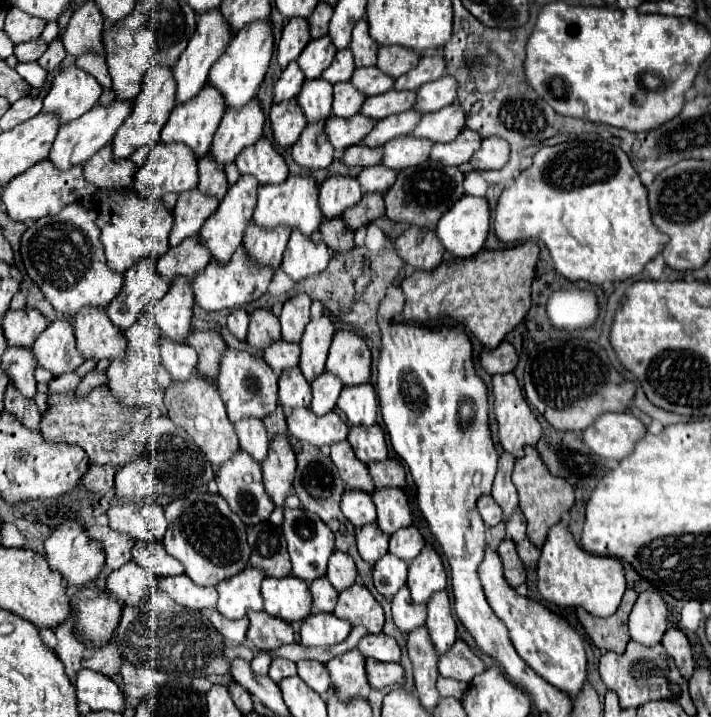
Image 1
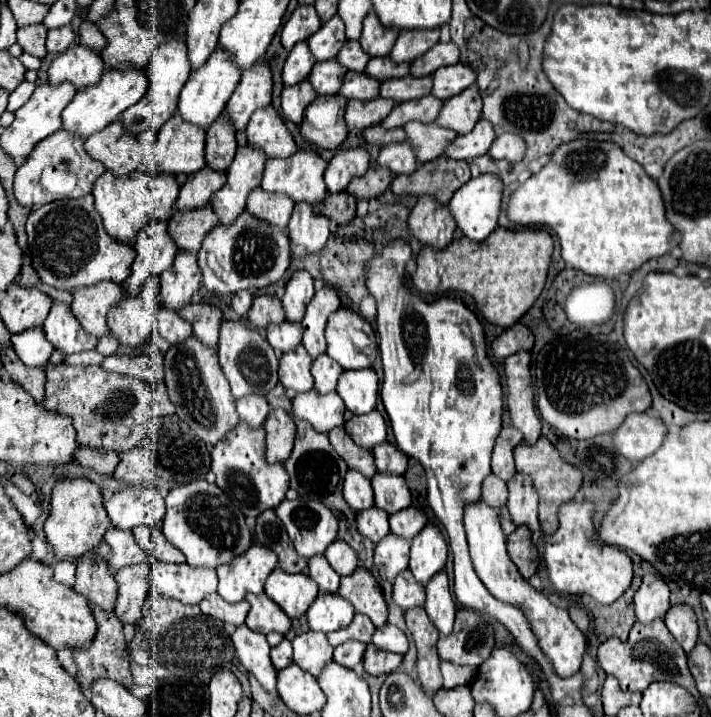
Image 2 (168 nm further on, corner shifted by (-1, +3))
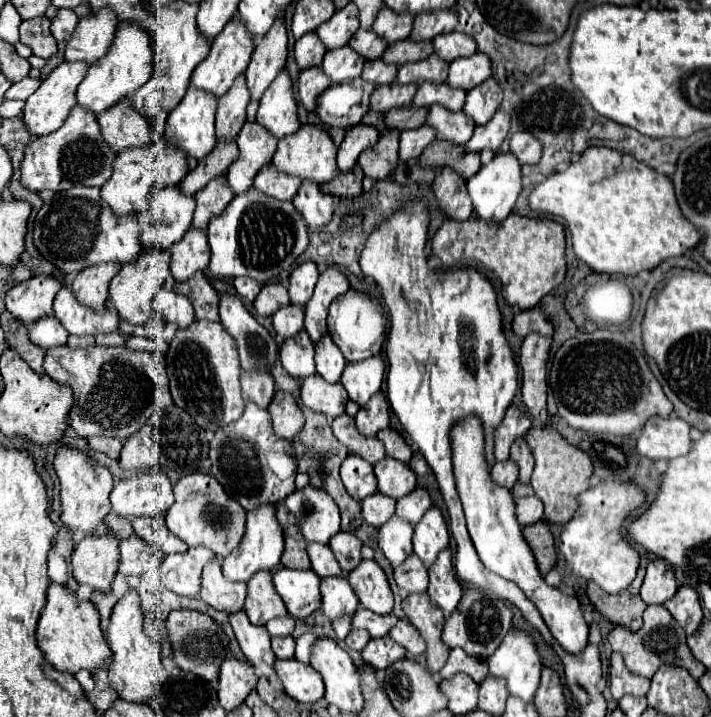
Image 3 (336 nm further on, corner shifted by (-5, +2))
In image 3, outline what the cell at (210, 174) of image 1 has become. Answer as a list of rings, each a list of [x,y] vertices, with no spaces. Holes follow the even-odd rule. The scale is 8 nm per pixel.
[[[241,74],[231,90],[219,98],[217,108],[217,140],[233,140],[237,138],[243,122],[245,122],[245,110],[249,104],[249,90],[245,76]]]

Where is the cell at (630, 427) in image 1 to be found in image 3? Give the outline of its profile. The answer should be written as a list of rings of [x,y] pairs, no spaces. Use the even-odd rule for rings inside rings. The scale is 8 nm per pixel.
[[[651,418],[637,438],[637,452],[651,460],[671,460],[685,456],[691,448],[691,424],[685,420]]]

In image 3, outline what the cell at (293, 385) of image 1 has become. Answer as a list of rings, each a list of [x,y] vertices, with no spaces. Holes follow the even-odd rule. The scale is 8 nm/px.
[[[305,328],[299,330],[299,334],[283,340],[279,346],[279,358],[283,368],[299,382],[311,374],[317,374],[313,362],[313,342]]]

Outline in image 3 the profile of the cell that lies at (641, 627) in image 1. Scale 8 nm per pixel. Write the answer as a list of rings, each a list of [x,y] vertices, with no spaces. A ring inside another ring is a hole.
[[[655,560],[647,566],[647,576],[641,586],[641,598],[645,604],[665,604],[677,590],[675,572],[673,568],[663,562]]]

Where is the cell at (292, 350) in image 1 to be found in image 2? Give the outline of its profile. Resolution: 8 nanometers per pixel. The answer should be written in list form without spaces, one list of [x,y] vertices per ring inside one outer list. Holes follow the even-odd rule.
[[[283,321],[283,325],[271,325],[271,329],[267,329],[267,341],[277,355],[297,349],[301,337],[303,337],[301,325],[291,325],[289,321]]]

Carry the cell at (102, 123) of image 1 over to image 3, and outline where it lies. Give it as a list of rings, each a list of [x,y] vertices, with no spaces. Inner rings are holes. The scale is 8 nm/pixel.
[[[119,22],[115,30],[115,42],[111,42],[107,54],[99,58],[89,70],[85,80],[77,88],[77,102],[89,108],[93,114],[107,110],[123,96],[131,96],[133,90],[143,86],[155,68],[155,56],[151,48],[151,36],[145,28],[135,22]]]

